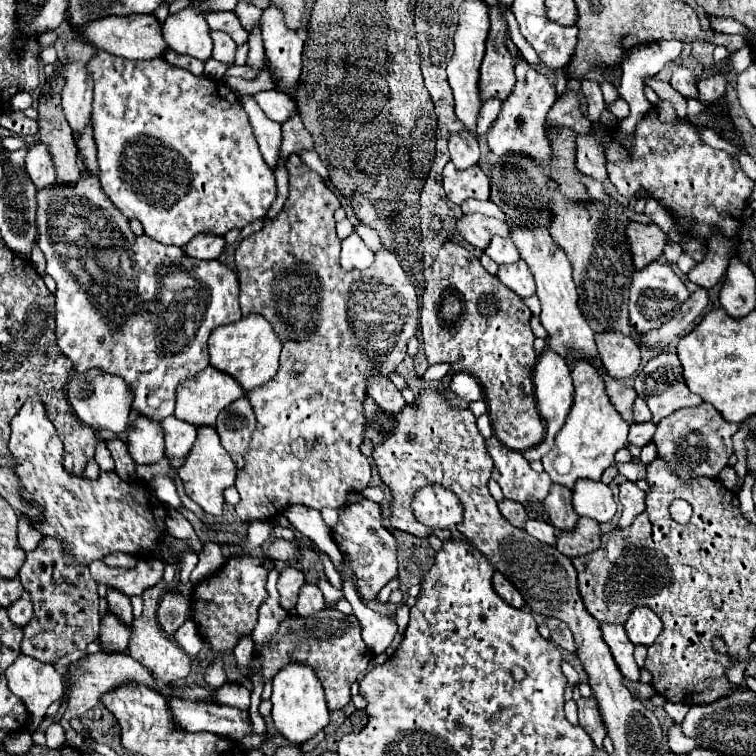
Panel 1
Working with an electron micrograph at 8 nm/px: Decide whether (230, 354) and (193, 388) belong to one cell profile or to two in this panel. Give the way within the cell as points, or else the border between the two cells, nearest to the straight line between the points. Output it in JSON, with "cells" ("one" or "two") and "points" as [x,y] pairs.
{"cells":"two","points":[[210,366],[216,367],[216,369],[220,369],[220,371],[235,377],[245,392]]}

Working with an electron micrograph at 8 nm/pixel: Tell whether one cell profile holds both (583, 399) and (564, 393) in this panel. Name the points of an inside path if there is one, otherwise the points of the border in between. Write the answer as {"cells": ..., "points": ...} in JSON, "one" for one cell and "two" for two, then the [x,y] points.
{"cells":"two","points":[[554,447],[556,435],[560,432],[560,429],[564,428],[568,415],[571,413],[572,405],[574,405],[575,389],[571,376],[572,365]]}

